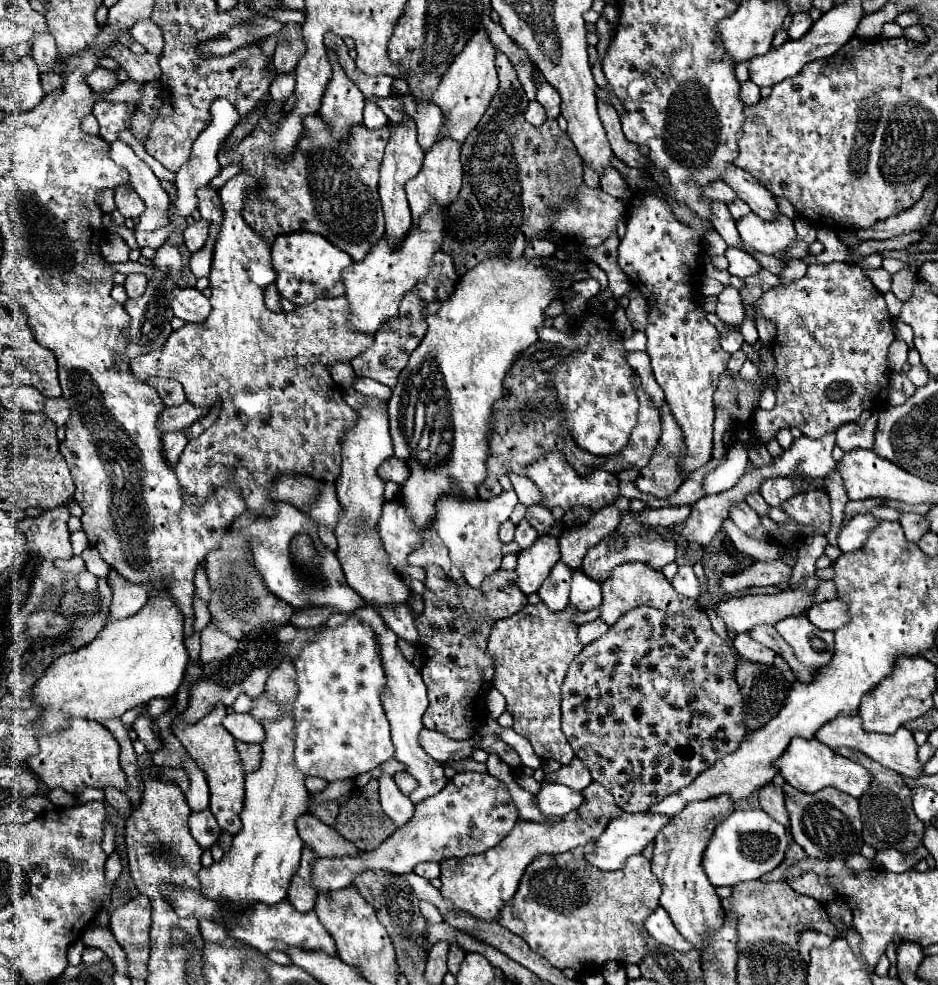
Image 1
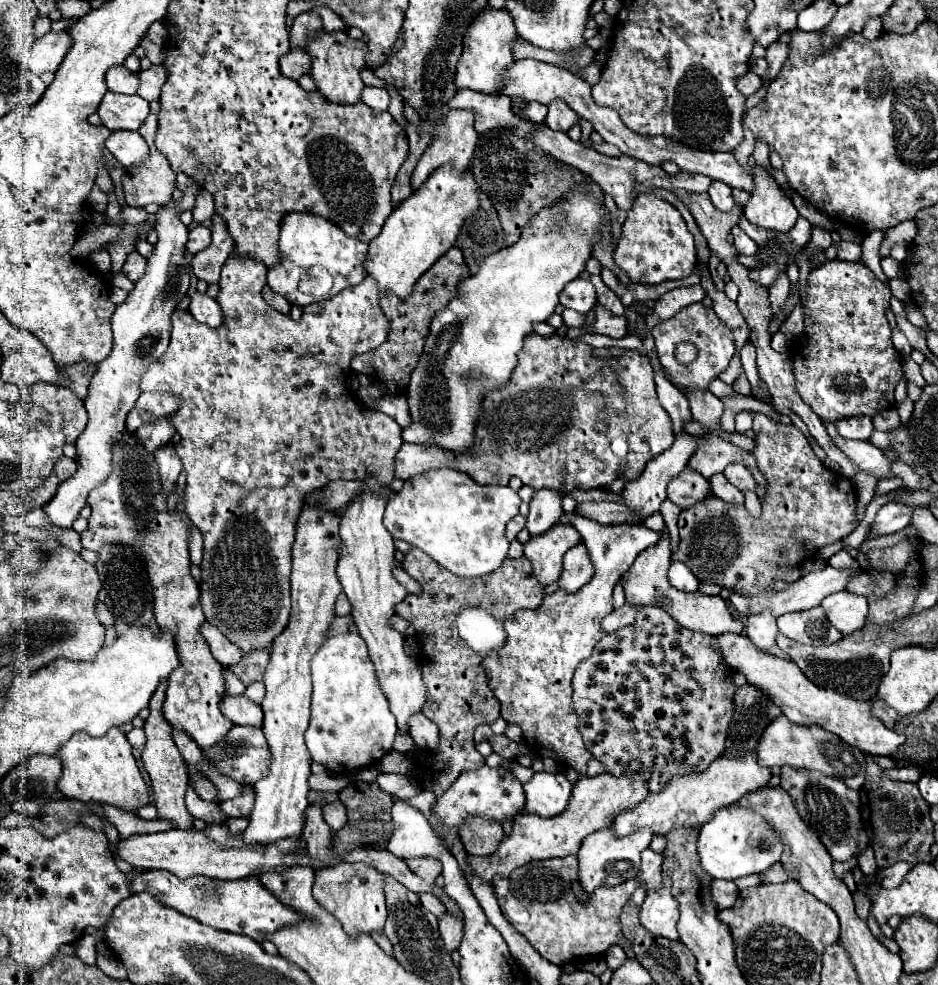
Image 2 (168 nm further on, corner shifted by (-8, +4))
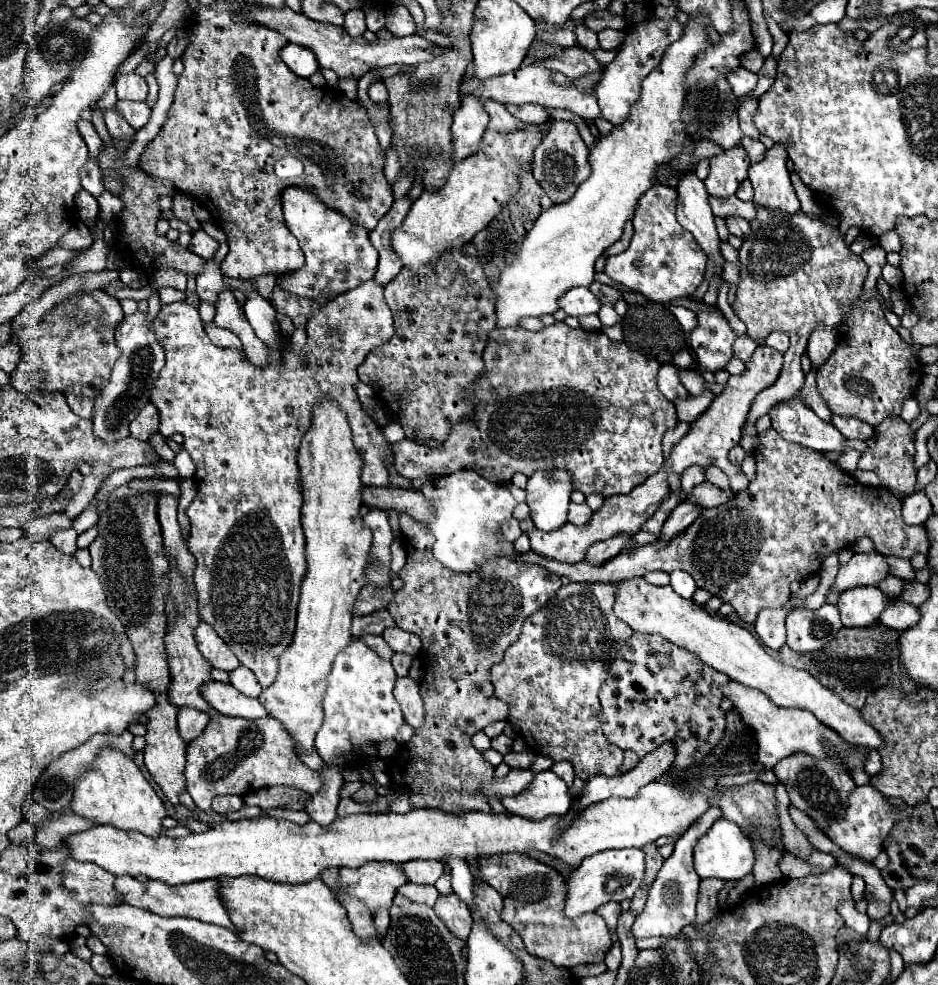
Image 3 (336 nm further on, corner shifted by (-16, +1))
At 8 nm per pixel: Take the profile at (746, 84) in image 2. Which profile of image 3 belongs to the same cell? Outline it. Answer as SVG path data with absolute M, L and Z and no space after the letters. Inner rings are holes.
M744 67L728 73L728 83L732 87L732 91L738 95L738 97L746 97L748 93L754 91L756 83L758 83L758 75L756 73L750 73L746 71Z

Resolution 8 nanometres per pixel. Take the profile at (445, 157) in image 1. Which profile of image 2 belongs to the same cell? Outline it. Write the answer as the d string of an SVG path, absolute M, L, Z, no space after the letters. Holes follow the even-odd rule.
M450 110L446 114L446 118L442 120L442 124L438 126L430 146L424 150L422 158L418 160L418 164L412 172L412 188L418 188L442 164L452 164L458 172L464 172L470 164L476 142L478 142L478 132L474 130L474 114L470 110Z

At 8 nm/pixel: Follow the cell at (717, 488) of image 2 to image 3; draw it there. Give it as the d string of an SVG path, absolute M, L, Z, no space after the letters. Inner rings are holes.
M708 467L708 469L706 469L706 479L708 479L710 483L718 485L718 487L724 489L724 491L730 489L730 481L728 481L728 477L726 477L720 469L716 469L716 467Z

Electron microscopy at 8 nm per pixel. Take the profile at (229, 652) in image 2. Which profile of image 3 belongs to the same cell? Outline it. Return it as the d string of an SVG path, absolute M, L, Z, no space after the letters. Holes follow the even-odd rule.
M200 623L194 631L196 643L200 653L206 657L206 661L210 661L216 669L222 671L234 671L236 667L240 667L238 657L228 649L228 645L218 637L218 633L208 625L208 623Z

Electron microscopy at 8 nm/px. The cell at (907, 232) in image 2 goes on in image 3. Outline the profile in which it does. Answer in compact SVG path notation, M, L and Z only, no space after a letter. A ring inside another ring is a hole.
M888 231L886 235L882 235L882 237L878 239L878 243L880 243L880 247L882 247L886 253L892 253L892 251L900 253L900 251L902 251L902 241L900 241L900 237L898 237L896 231Z

